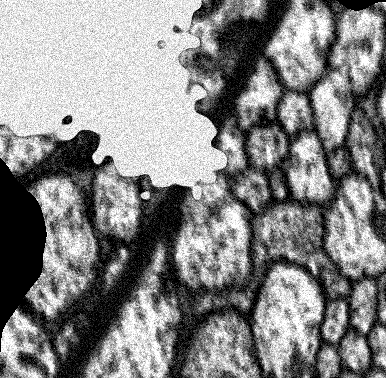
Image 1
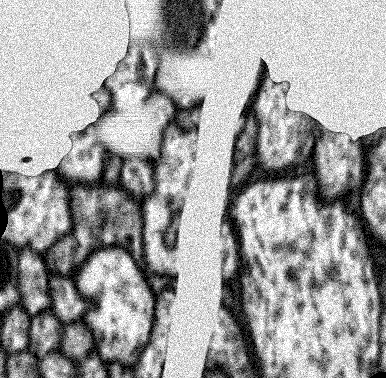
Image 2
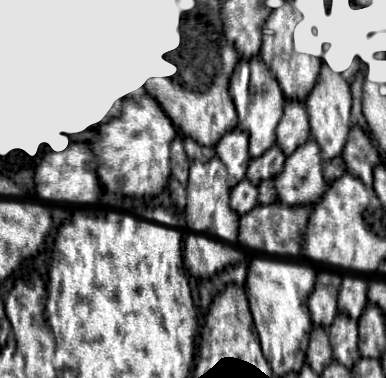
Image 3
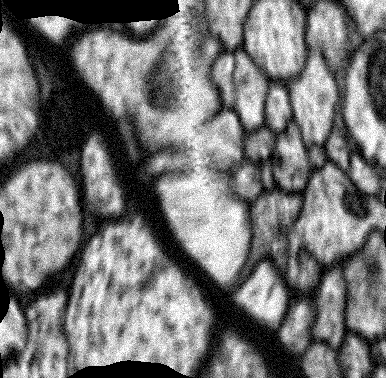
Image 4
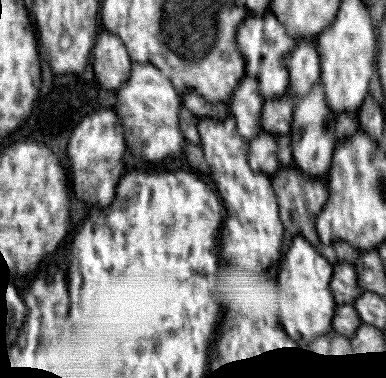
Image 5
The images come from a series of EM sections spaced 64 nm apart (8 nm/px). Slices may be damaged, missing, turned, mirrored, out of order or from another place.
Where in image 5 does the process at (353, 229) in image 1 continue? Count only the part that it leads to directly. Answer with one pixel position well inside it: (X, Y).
(363, 206)

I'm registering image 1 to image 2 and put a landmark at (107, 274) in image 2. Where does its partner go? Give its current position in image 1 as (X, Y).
(294, 293)

